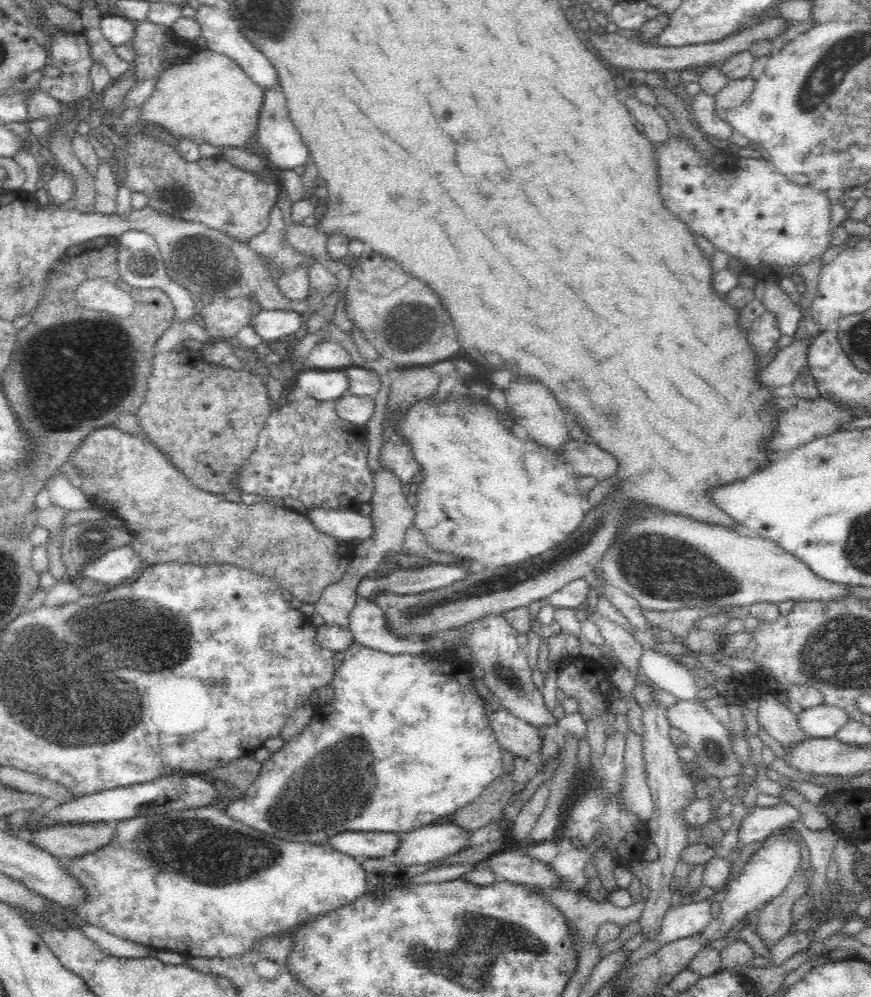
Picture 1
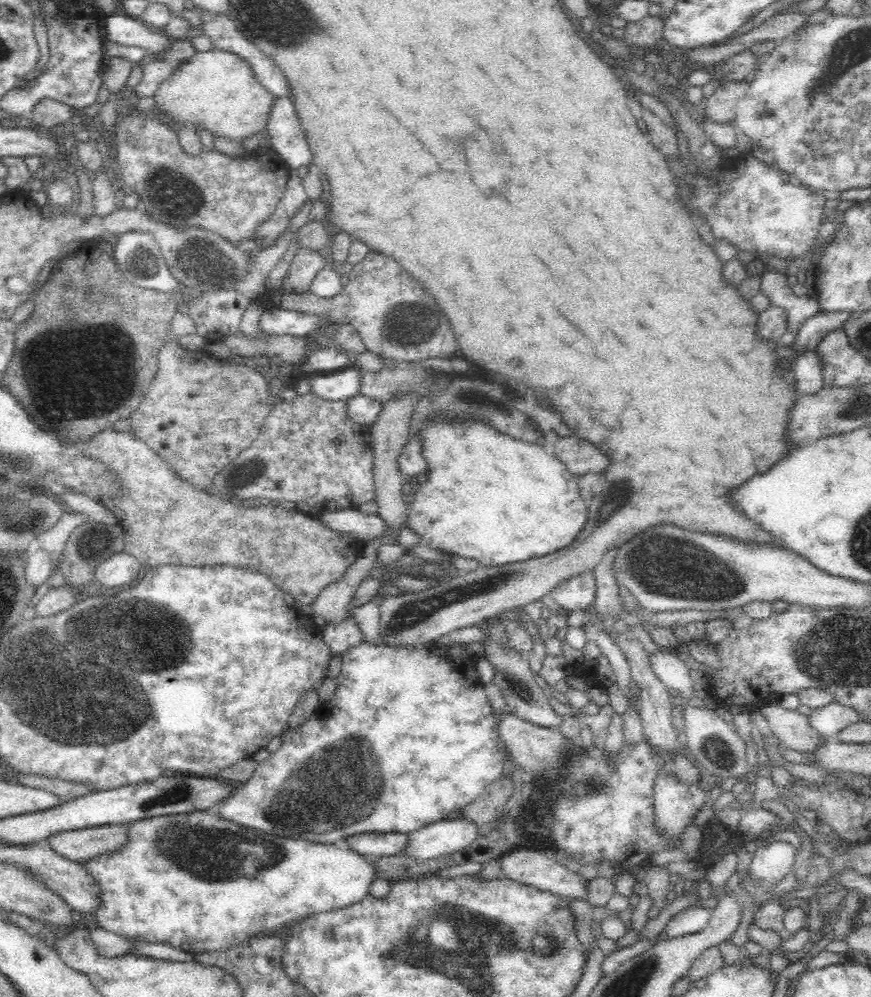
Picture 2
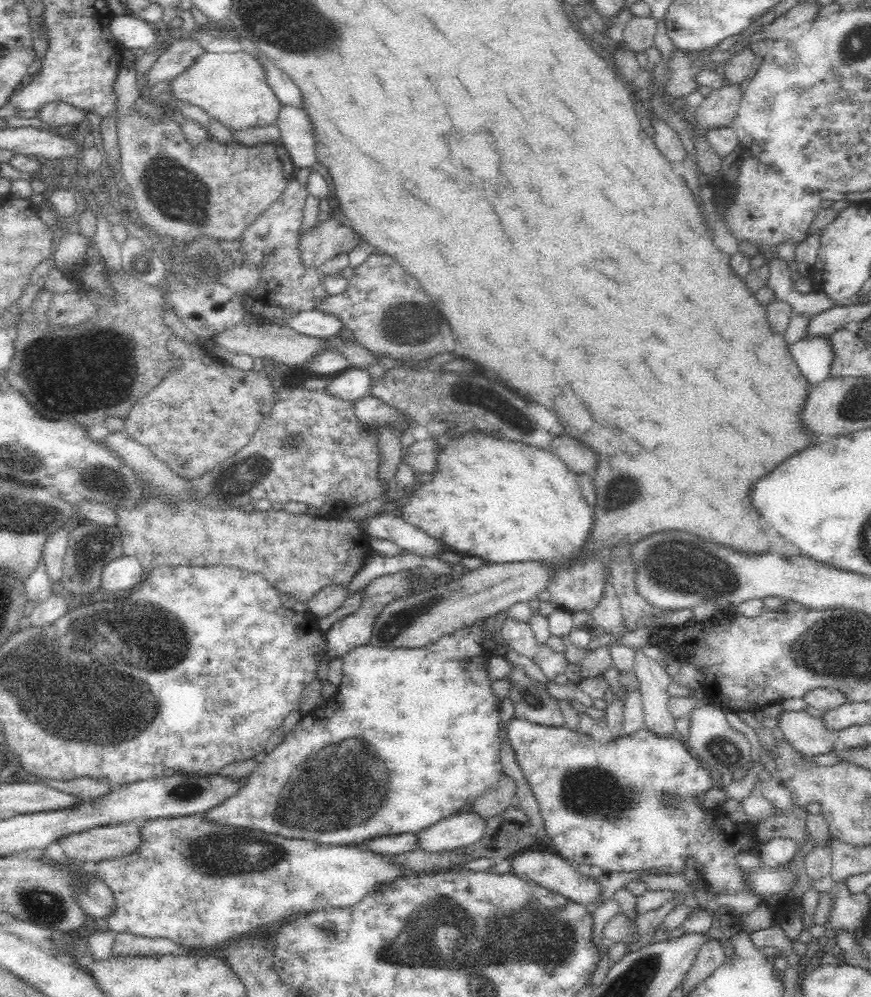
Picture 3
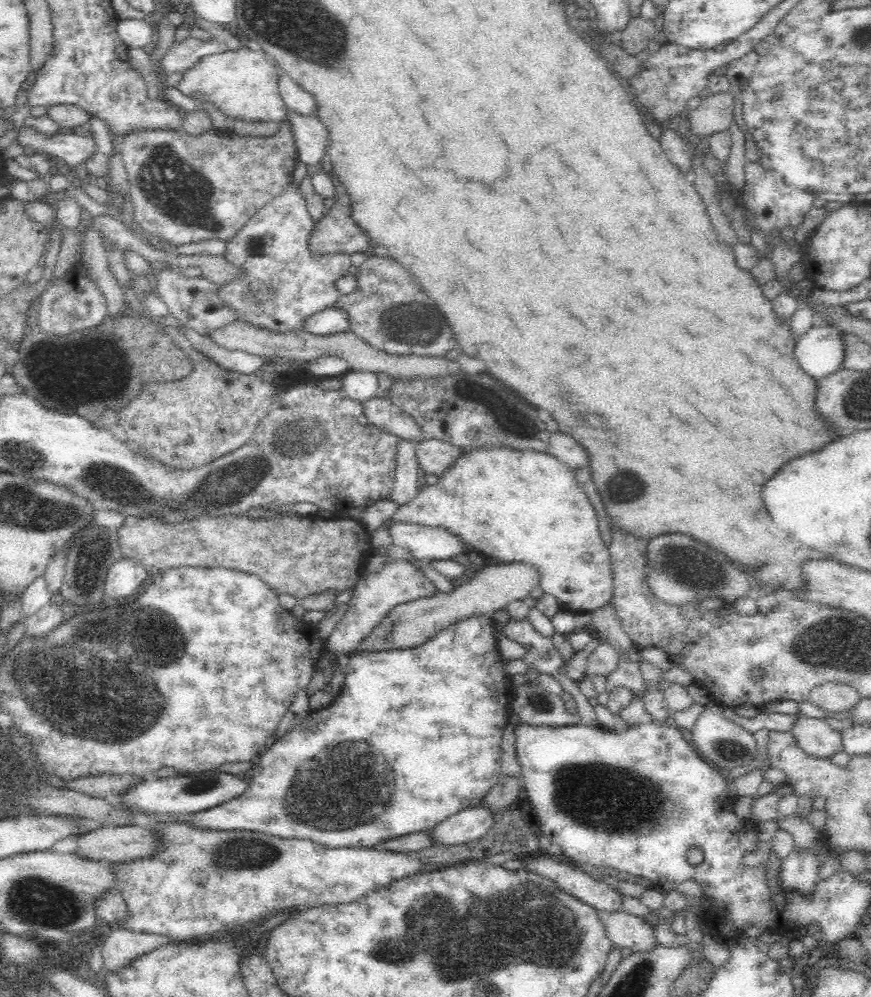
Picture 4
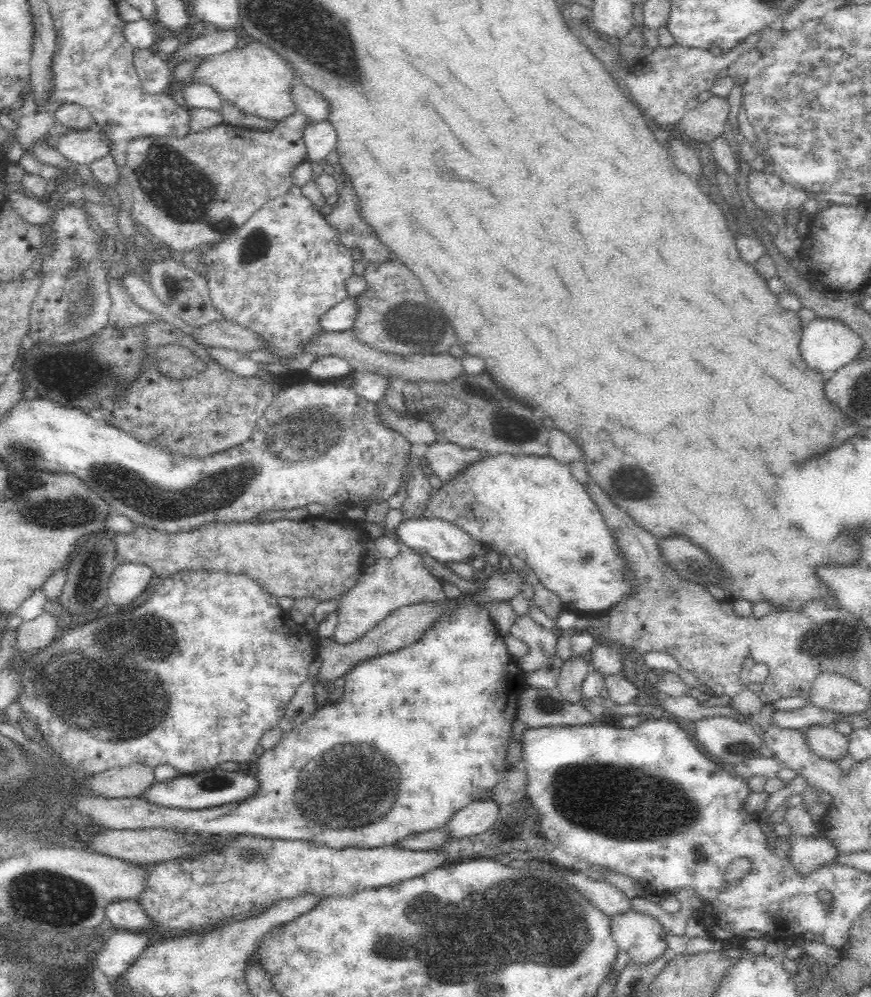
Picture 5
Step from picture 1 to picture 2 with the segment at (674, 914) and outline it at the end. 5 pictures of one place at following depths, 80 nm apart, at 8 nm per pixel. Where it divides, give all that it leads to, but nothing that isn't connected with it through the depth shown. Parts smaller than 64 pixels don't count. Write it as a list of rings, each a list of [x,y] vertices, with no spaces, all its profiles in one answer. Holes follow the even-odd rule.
[[[686,908],[666,923],[667,927],[657,936],[659,939],[656,943],[676,936],[700,932],[707,925],[708,917],[707,909]]]

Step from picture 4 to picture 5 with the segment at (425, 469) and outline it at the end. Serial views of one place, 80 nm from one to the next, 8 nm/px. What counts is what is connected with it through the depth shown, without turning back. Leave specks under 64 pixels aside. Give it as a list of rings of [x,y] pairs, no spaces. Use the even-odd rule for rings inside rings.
[[[445,440],[430,445],[425,457],[430,472],[434,472],[443,482],[452,482],[464,476],[474,463],[490,455],[492,454],[485,450],[466,448]]]

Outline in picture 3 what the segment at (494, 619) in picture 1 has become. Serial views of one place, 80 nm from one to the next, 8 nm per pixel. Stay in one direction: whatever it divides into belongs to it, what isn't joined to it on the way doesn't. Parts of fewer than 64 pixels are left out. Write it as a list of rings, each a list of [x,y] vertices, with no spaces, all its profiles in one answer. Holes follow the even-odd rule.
[[[520,667],[508,678],[513,680],[510,698],[515,708],[514,718],[540,726],[566,724],[559,700],[548,693],[544,684],[533,682]]]

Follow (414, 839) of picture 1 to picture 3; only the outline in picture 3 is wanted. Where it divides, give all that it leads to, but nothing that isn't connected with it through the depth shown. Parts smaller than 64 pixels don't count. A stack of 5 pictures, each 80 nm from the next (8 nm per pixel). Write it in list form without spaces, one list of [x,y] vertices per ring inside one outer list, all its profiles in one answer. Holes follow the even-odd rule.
[[[479,812],[454,813],[441,822],[430,826],[420,837],[420,847],[424,851],[437,852],[466,847],[483,838],[488,830],[488,819]]]

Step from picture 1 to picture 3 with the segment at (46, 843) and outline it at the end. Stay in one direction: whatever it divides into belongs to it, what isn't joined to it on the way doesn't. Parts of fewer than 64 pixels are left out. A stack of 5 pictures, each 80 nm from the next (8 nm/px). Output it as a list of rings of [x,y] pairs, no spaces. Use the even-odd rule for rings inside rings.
[[[132,822],[101,825],[58,842],[68,859],[98,864],[134,856],[144,846],[144,833]]]

